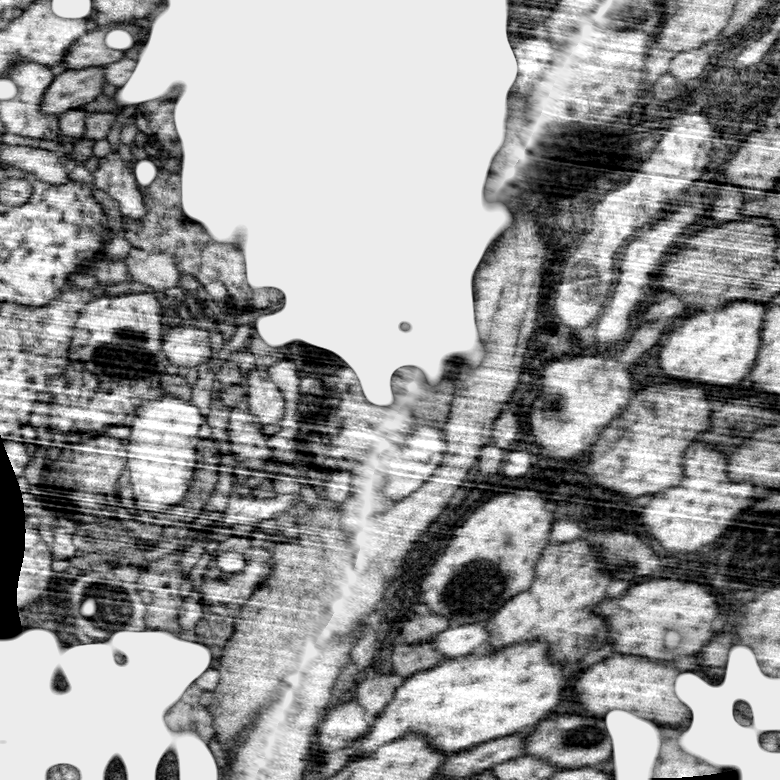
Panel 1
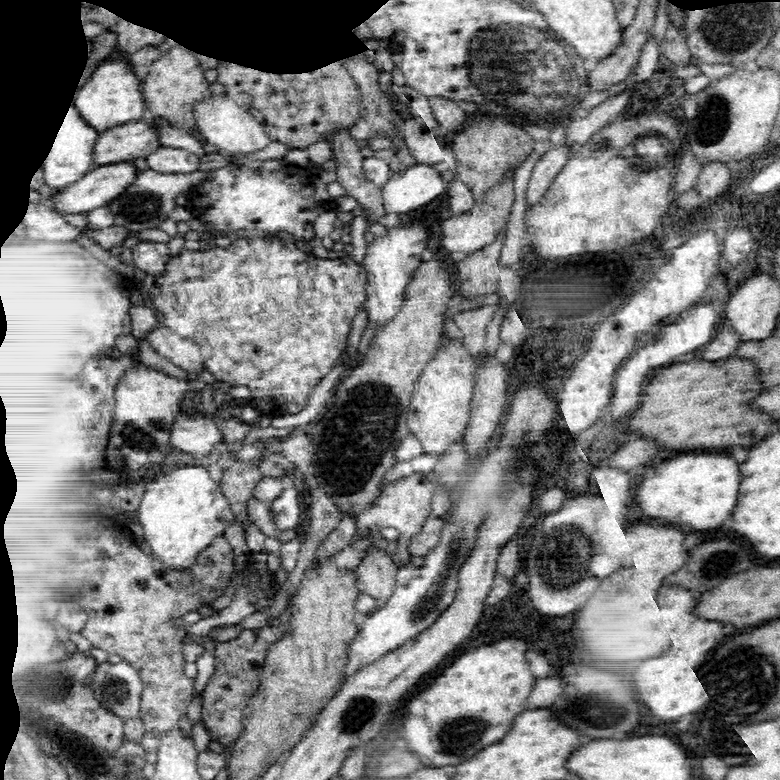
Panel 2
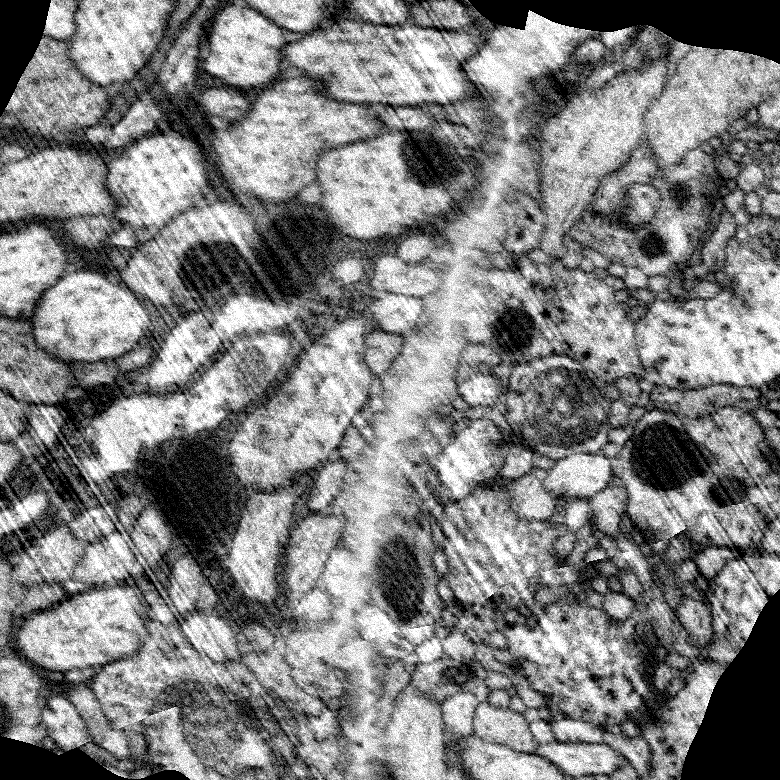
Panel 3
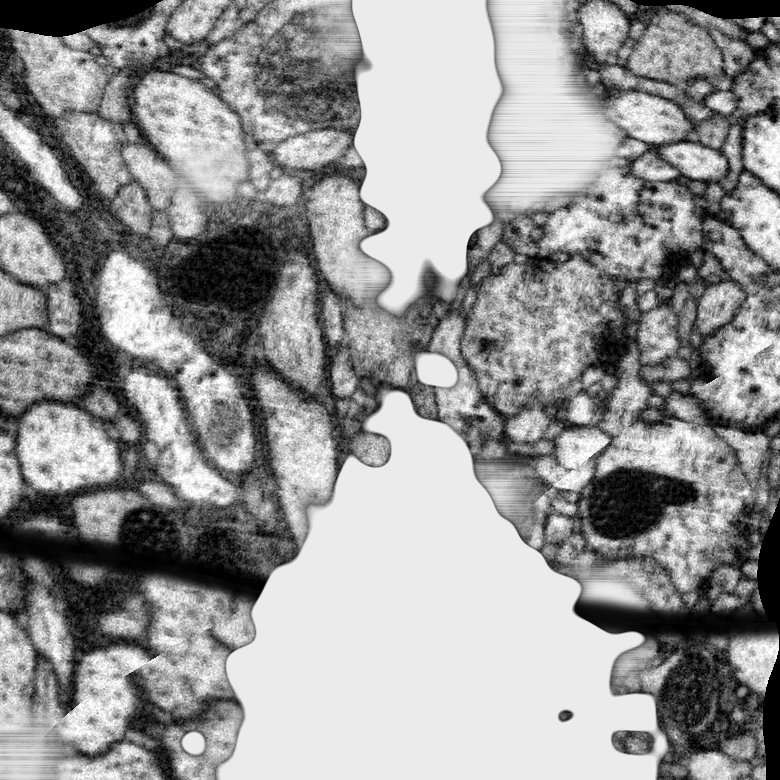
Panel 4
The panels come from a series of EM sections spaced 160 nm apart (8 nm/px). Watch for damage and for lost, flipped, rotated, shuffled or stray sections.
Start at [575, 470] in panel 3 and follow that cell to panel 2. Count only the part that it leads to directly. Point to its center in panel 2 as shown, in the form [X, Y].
[194, 435]

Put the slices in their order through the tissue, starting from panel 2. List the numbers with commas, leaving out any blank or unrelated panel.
2, 1, 4, 3

